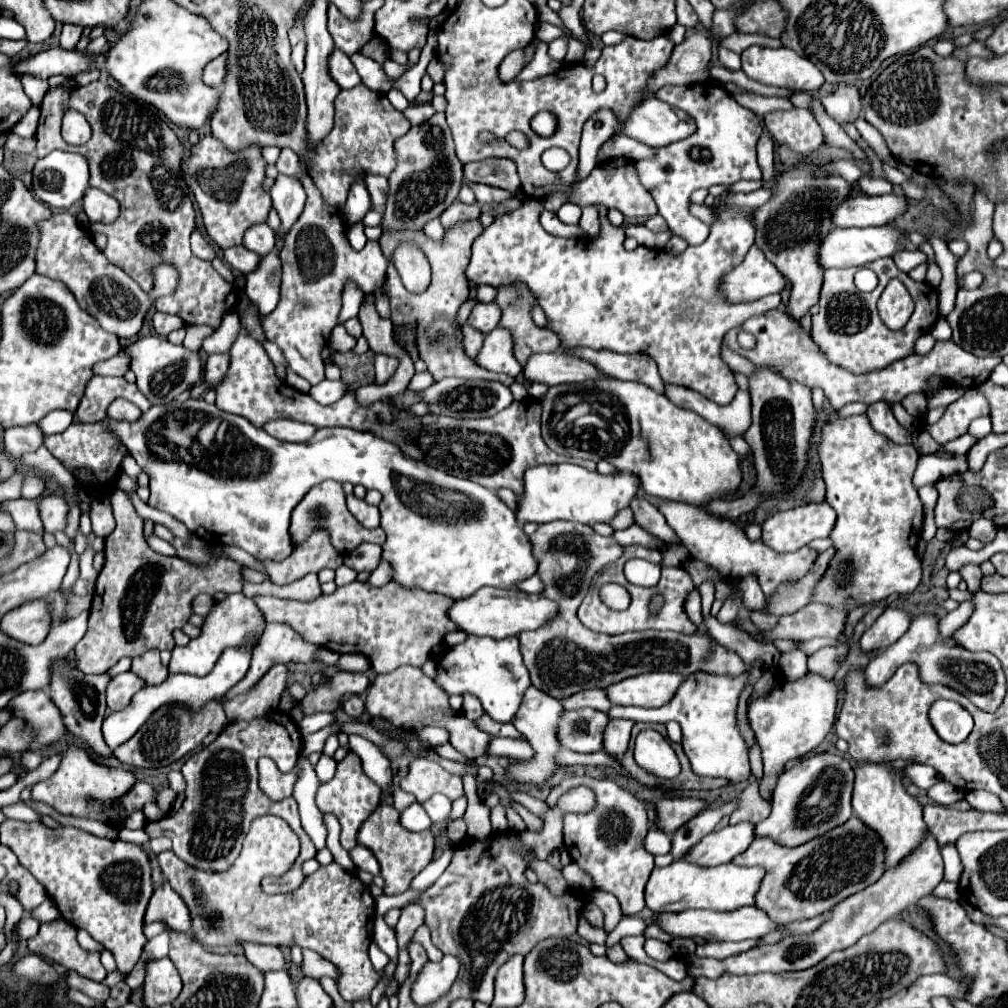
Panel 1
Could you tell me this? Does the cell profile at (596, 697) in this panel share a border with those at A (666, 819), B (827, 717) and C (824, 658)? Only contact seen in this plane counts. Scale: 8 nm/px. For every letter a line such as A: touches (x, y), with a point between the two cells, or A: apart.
A: apart
B: apart
C: apart

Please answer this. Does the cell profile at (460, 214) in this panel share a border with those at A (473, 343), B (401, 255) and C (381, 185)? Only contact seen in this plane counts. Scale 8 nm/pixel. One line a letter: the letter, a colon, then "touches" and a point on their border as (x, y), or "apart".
A: apart
B: apart
C: apart

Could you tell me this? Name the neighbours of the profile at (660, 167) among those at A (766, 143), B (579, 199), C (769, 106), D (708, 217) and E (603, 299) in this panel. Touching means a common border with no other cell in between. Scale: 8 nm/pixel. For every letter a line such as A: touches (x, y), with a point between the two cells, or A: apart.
A: touches (757, 155)
B: touches (645, 186)
C: touches (745, 106)
D: touches (696, 216)
E: touches (705, 240)

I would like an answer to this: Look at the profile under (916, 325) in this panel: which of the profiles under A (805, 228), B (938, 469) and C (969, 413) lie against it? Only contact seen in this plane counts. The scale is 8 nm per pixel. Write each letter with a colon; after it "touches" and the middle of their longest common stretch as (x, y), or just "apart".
A: touches (821, 286)
B: apart
C: apart

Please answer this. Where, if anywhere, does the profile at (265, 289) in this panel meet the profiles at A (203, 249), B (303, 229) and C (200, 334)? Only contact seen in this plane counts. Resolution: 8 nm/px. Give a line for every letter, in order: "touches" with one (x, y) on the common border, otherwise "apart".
A: apart
B: touches (279, 286)
C: apart

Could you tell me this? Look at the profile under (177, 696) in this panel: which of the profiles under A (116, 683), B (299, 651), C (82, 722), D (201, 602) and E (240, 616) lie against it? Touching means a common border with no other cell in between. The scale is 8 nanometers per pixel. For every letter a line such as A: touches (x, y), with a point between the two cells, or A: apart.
A: touches (129, 702)
B: touches (242, 677)
C: touches (102, 733)
D: apart
E: touches (214, 663)

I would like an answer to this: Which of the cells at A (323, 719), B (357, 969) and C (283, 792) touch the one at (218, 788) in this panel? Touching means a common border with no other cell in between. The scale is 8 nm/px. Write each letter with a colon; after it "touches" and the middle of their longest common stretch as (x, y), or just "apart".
A: touches (299, 729)
B: touches (196, 867)
C: touches (275, 767)

